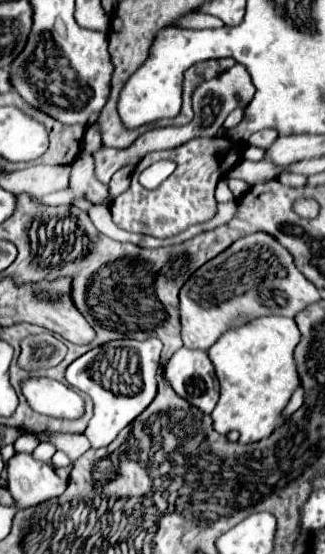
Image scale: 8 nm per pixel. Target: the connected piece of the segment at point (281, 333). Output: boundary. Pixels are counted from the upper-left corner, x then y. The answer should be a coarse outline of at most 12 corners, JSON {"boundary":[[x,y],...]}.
{"boundary":[[257,317],[207,351],[221,435],[267,439],[299,385],[299,329]]}

